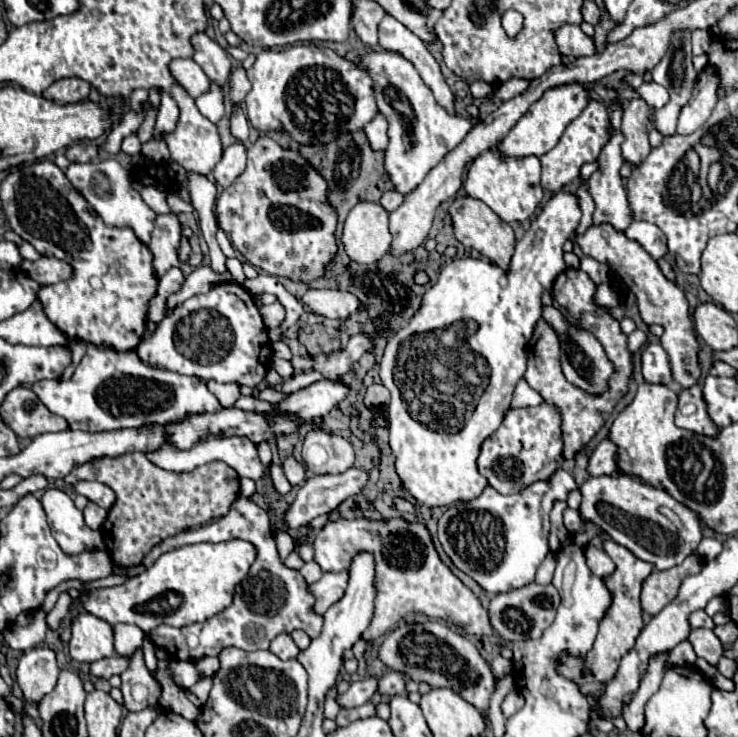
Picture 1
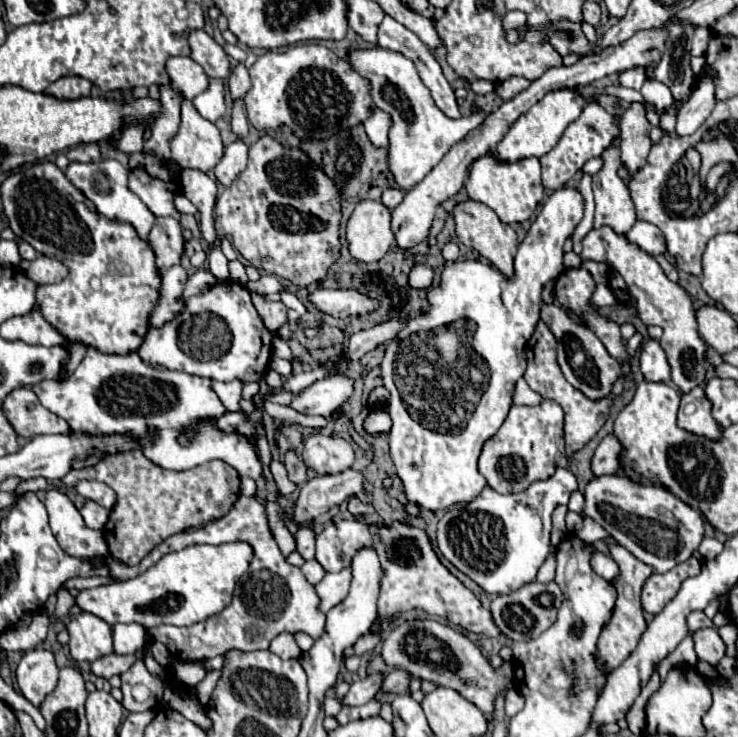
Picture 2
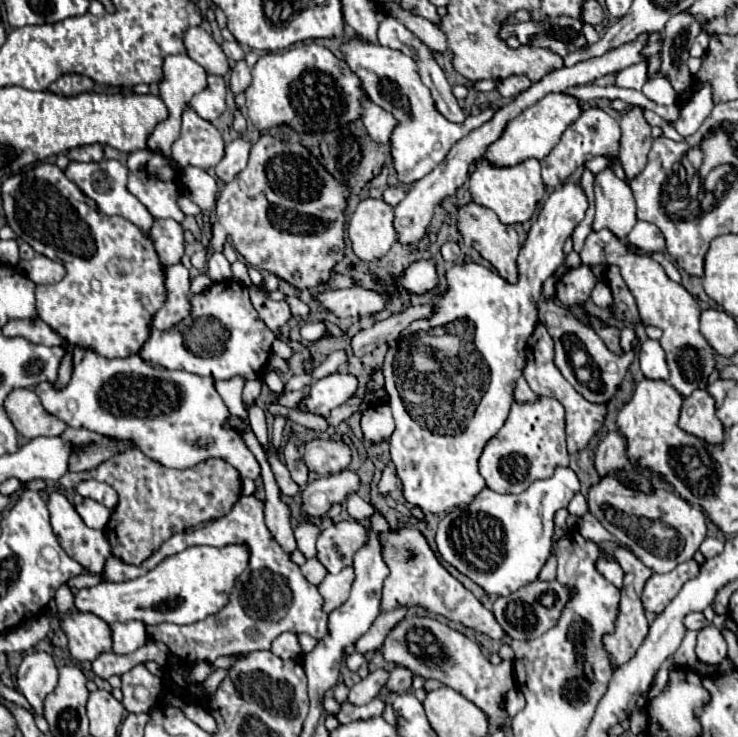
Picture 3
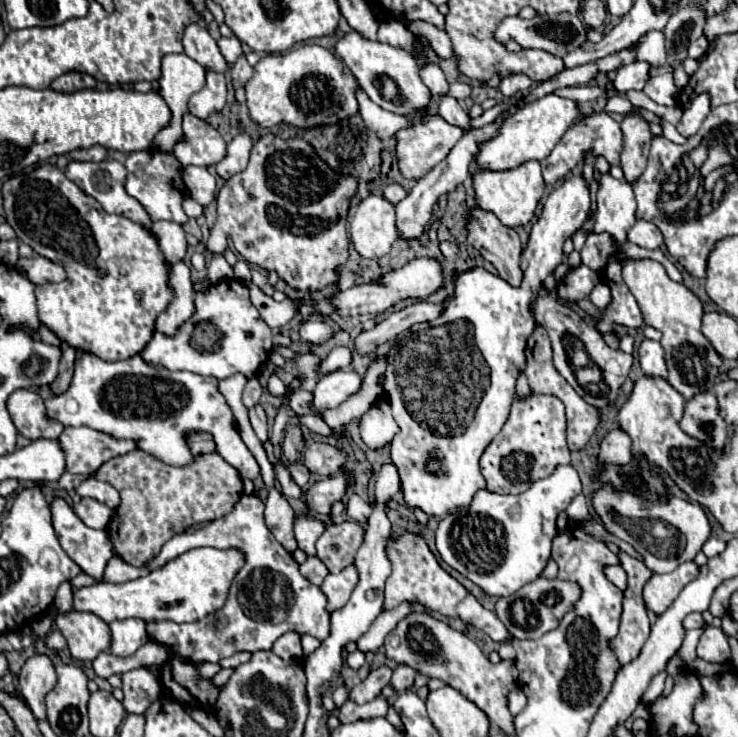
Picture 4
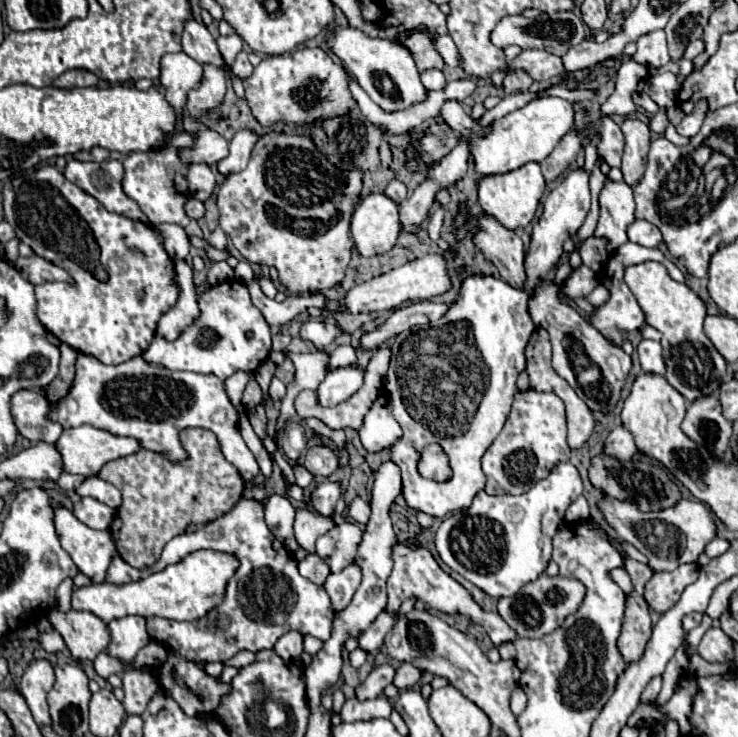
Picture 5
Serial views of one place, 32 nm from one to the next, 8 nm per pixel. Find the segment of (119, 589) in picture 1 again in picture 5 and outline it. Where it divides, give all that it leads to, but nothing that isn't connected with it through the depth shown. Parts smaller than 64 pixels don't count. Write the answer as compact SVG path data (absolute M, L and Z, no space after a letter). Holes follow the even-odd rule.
M198 550L186 556L182 562L168 566L162 572L150 574L142 582L130 582L126 586L114 584L90 584L84 588L74 588L72 592L72 608L74 610L88 610L110 622L114 618L122 618L128 614L138 614L144 618L162 616L170 620L198 620L208 610L218 606L222 600L224 588L228 578L238 568L238 560L230 558L230 554L218 554L212 550Z

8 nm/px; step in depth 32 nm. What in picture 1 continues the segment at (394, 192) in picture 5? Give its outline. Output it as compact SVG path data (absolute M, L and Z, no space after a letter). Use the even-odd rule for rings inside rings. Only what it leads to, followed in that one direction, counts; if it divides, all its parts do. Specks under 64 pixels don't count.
M388 190L388 192L384 192L384 194L382 194L380 204L382 204L382 206L388 210L388 212L392 212L392 210L396 210L396 208L402 204L402 200L404 200L404 196L402 196L400 192Z

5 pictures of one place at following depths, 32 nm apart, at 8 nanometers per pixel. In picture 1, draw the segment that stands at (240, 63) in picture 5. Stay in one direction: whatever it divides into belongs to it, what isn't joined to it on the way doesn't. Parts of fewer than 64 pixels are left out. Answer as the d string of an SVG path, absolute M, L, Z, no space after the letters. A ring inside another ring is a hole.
M240 66L236 70L232 70L232 76L230 76L230 98L232 98L232 104L242 104L244 102L244 96L248 94L250 90L250 80L246 76L246 70Z

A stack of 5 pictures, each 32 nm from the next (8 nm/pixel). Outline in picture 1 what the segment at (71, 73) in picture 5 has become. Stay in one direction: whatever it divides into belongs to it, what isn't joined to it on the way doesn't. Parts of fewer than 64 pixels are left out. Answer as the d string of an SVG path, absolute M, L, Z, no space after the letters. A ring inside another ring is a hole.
M62 78L44 90L46 98L54 98L54 102L80 102L88 98L90 84L82 78Z

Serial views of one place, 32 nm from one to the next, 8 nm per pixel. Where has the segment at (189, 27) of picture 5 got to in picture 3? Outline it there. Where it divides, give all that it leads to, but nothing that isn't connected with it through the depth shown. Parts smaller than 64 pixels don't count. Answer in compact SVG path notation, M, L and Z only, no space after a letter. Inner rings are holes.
M190 26L184 34L184 46L192 60L196 60L208 74L224 76L230 66L222 52L222 48L214 42L214 38L200 26Z

